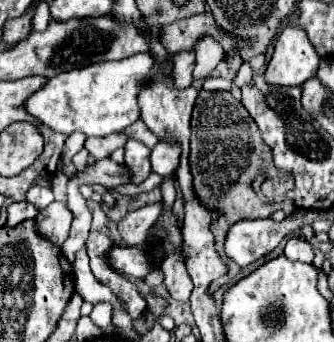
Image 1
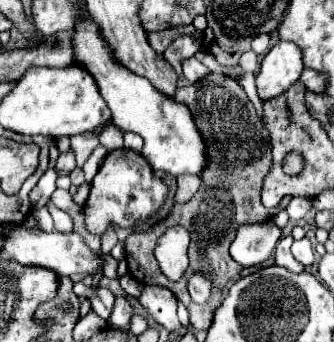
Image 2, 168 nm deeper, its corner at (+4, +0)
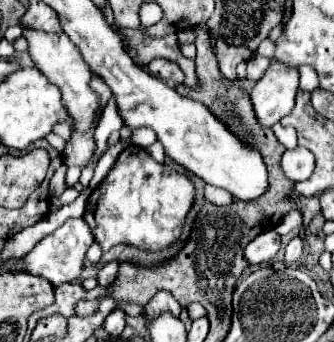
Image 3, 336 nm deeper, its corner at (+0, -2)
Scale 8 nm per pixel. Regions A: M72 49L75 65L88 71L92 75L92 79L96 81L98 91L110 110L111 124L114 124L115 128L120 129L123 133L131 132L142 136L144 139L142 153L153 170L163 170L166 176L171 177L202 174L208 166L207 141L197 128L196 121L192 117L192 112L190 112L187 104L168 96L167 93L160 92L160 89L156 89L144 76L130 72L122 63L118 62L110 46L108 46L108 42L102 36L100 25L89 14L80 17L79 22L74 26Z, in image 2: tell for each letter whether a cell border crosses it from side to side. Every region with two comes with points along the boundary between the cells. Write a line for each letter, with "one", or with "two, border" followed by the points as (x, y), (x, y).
A: one

